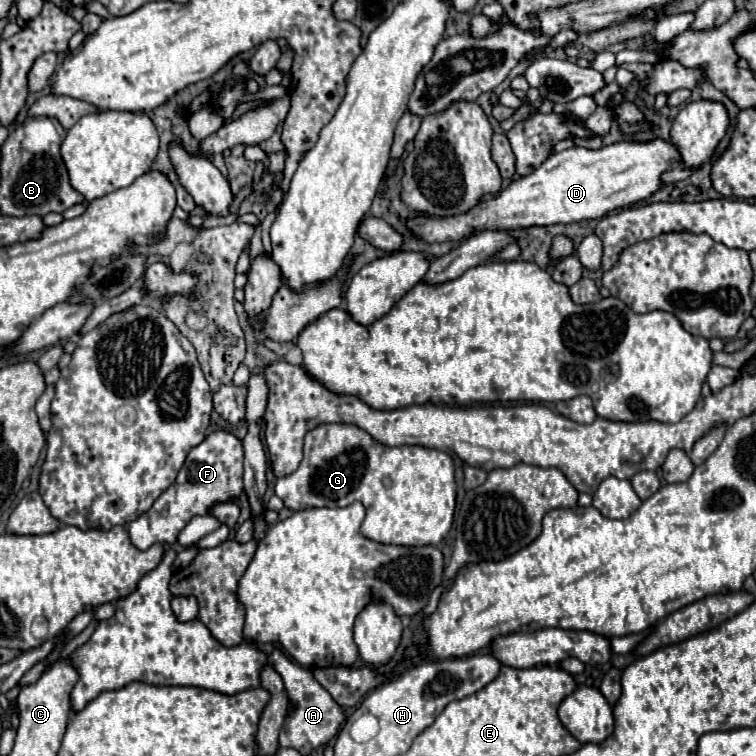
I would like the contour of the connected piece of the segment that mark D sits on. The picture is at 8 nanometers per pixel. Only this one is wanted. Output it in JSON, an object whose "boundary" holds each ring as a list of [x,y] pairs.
{"boundary":[[[662,138],[648,142],[622,140],[598,150],[570,148],[552,154],[538,170],[514,180],[496,196],[482,198],[482,202],[466,214],[452,218],[416,218],[410,220],[408,226],[426,242],[444,242],[464,238],[474,228],[508,230],[602,218],[618,208],[628,208],[648,200],[652,194],[662,190],[662,174],[674,164],[680,164],[680,150],[676,144]]]}

